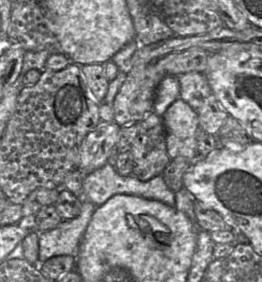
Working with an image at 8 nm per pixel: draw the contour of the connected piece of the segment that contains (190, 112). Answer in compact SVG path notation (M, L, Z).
M178 98L162 115L167 152L170 159L185 157L192 161L199 159L197 131L199 119L197 111Z

